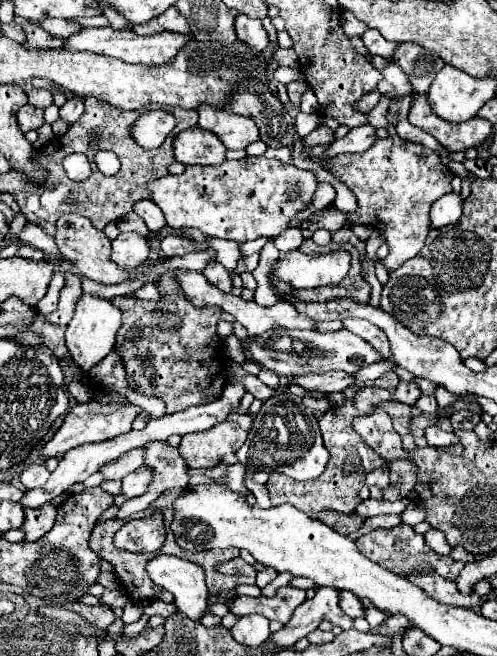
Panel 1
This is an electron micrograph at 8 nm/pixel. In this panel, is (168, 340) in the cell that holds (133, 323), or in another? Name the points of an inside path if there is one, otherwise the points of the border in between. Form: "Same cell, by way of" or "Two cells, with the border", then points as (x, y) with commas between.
Same cell, by way of (147, 334)

